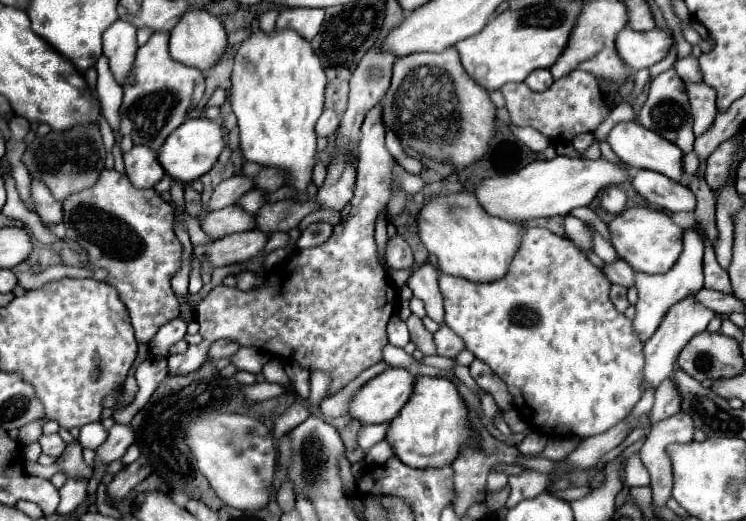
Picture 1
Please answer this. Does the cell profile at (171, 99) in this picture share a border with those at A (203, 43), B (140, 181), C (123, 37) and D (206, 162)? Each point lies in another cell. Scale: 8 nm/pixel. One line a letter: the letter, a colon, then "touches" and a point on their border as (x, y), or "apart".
A: touches (179, 61)
B: touches (146, 146)
C: touches (131, 66)
D: touches (171, 132)

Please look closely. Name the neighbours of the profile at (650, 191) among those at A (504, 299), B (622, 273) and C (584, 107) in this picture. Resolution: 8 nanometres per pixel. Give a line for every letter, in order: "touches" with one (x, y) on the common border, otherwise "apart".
A: apart
B: apart
C: apart

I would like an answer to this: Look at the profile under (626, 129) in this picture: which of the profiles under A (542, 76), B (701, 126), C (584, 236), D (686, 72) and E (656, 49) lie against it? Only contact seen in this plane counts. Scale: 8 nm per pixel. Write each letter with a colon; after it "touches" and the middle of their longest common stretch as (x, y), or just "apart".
A: apart
B: apart
C: apart
D: apart
E: apart

